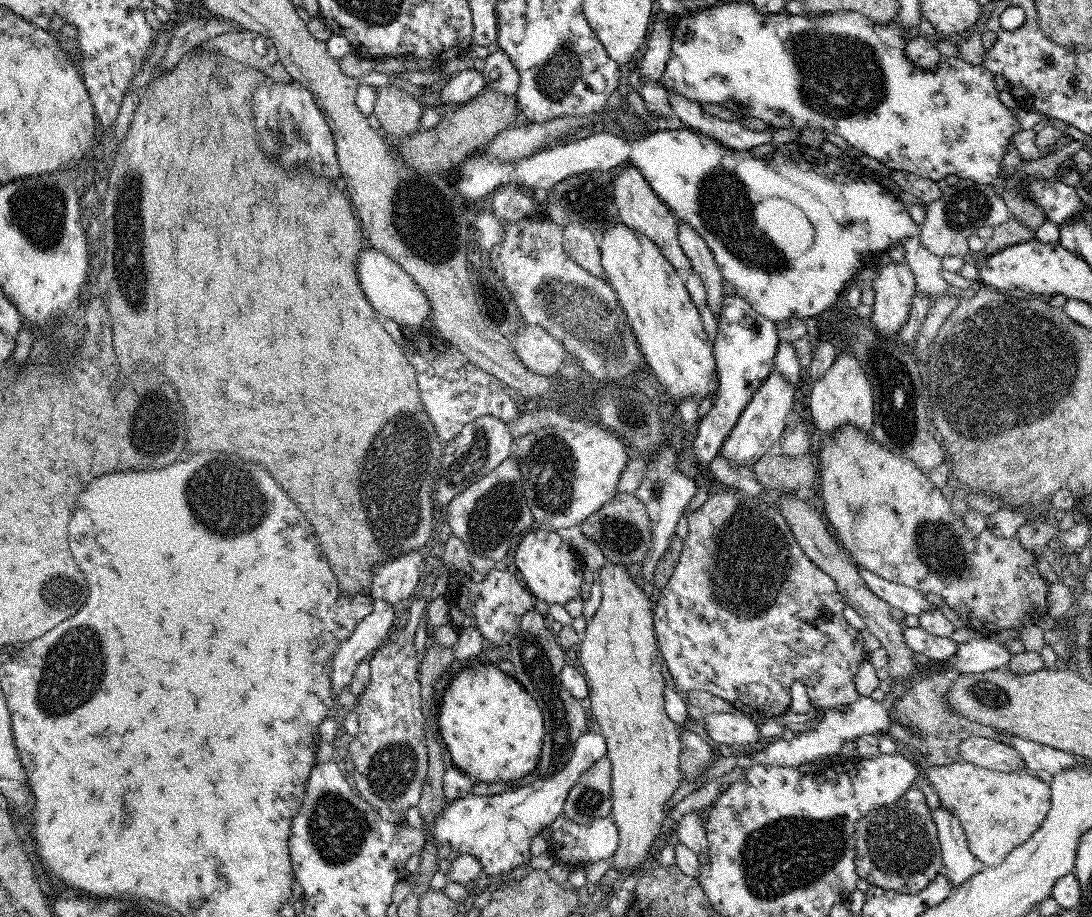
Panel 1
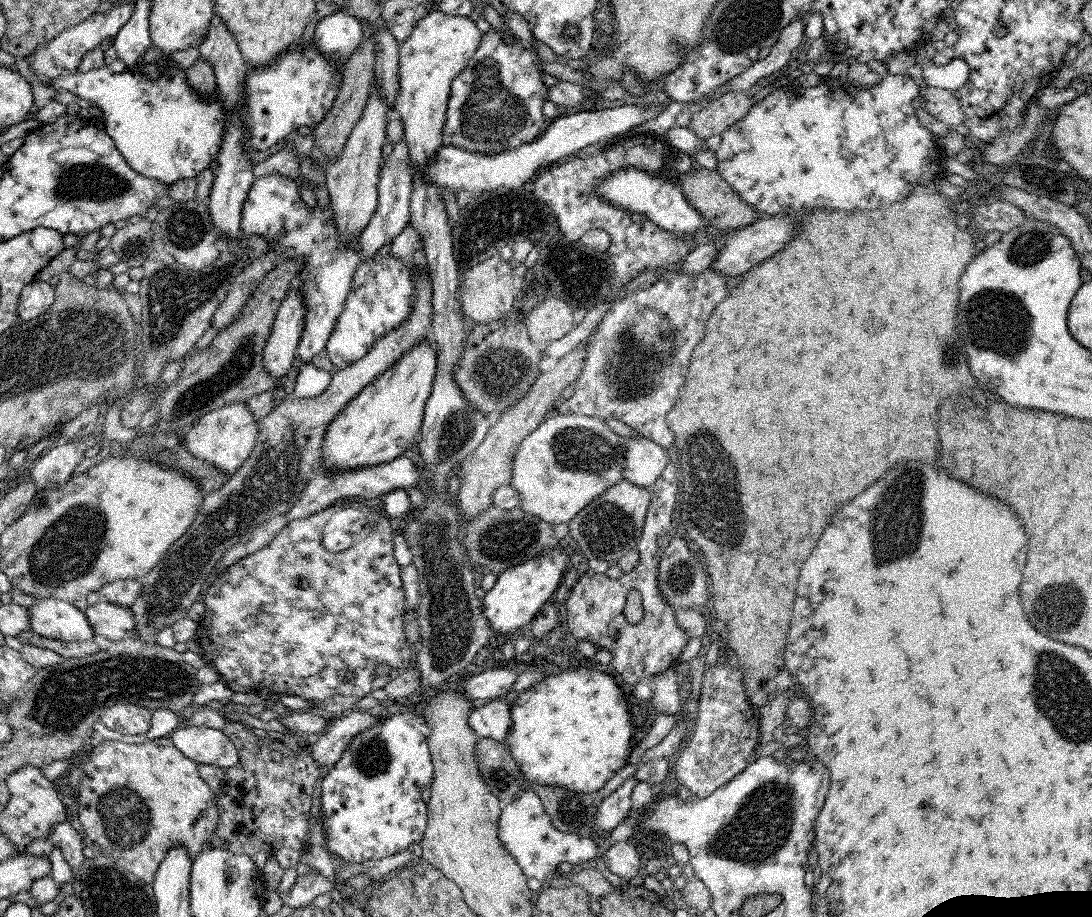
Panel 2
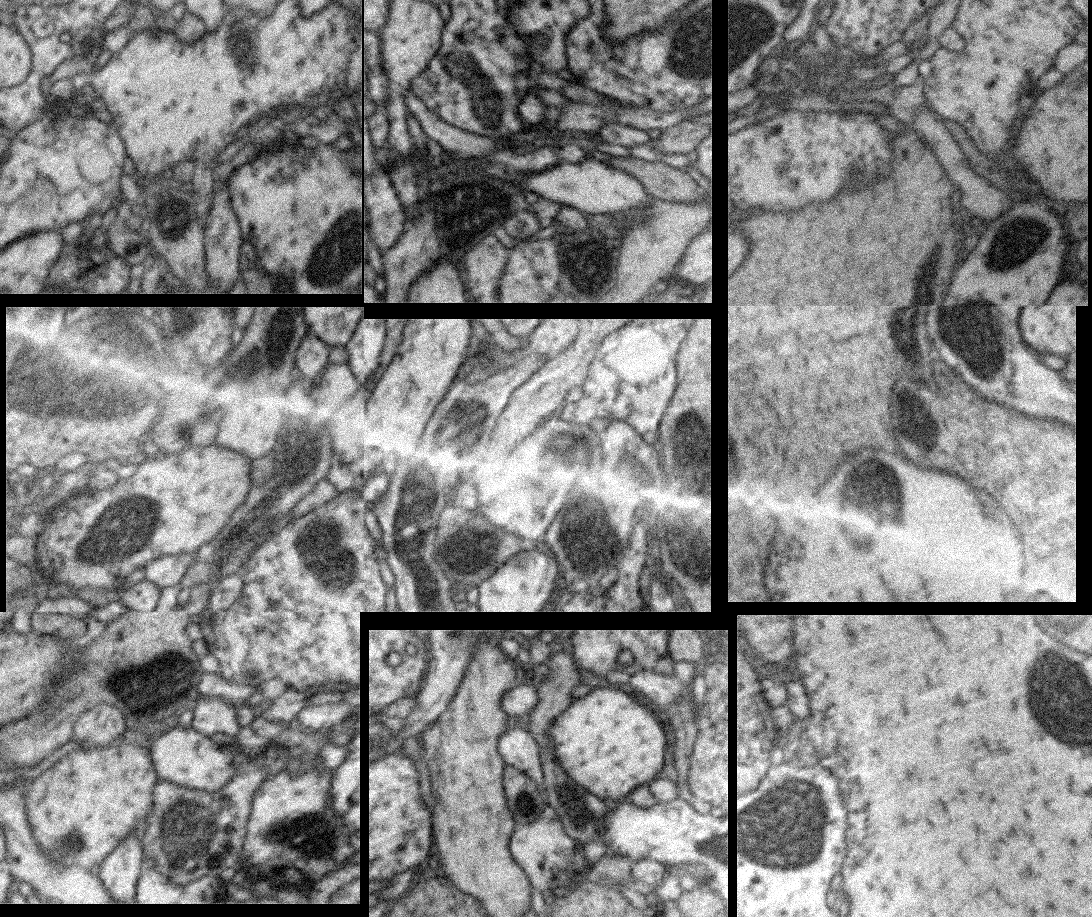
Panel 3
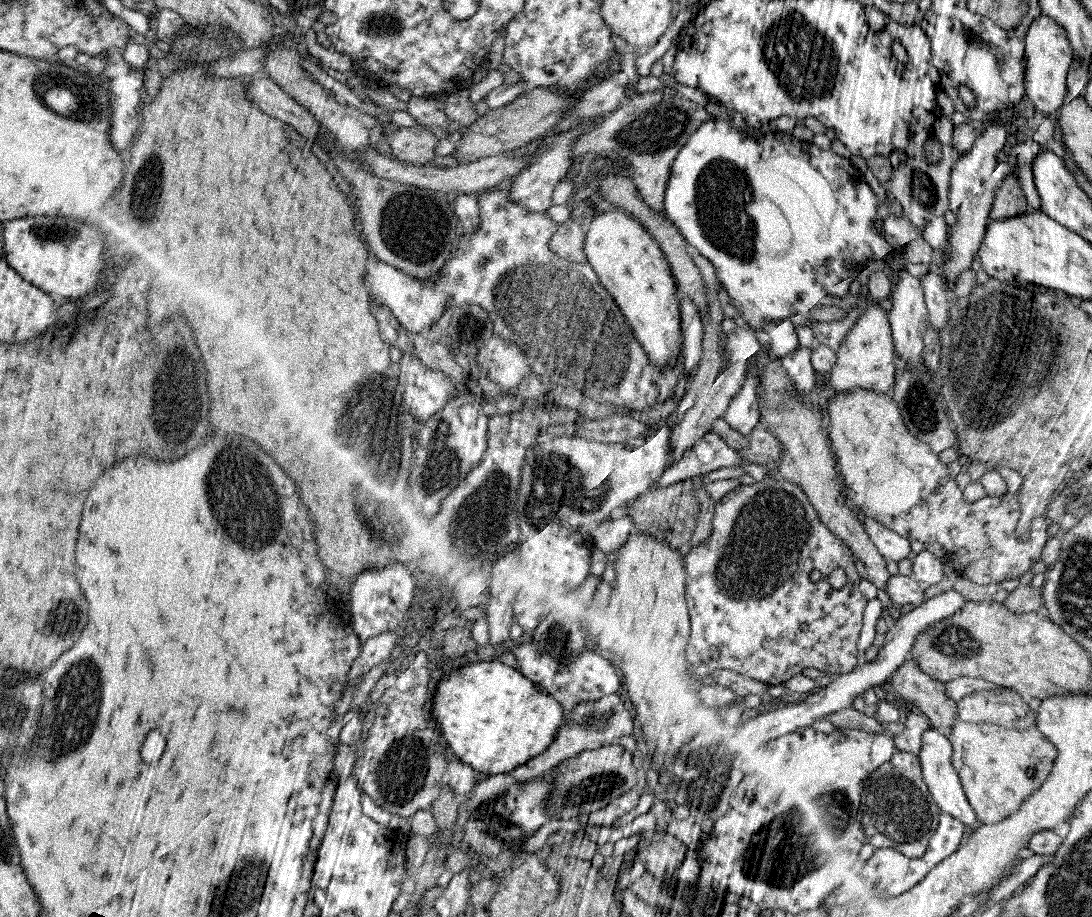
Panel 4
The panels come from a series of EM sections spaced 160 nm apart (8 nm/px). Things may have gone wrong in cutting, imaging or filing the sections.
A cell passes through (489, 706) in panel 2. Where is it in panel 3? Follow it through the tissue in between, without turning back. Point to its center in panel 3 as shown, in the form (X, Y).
(518, 748)

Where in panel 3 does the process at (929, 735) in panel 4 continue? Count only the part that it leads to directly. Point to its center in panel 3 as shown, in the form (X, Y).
(121, 869)

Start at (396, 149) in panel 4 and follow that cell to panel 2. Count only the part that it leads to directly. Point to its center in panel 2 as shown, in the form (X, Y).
(715, 119)

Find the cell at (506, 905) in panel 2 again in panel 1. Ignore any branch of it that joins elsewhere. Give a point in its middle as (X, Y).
(625, 682)

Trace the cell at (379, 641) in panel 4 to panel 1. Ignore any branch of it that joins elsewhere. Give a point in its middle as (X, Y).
(364, 644)

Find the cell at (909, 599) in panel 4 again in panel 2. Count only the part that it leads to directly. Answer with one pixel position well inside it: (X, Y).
(60, 620)

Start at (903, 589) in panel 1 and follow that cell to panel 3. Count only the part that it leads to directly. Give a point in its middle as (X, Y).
(168, 571)

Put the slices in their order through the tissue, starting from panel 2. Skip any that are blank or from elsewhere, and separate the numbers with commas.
2, 3, 1, 4

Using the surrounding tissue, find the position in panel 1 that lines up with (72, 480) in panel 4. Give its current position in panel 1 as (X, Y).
(53, 483)

